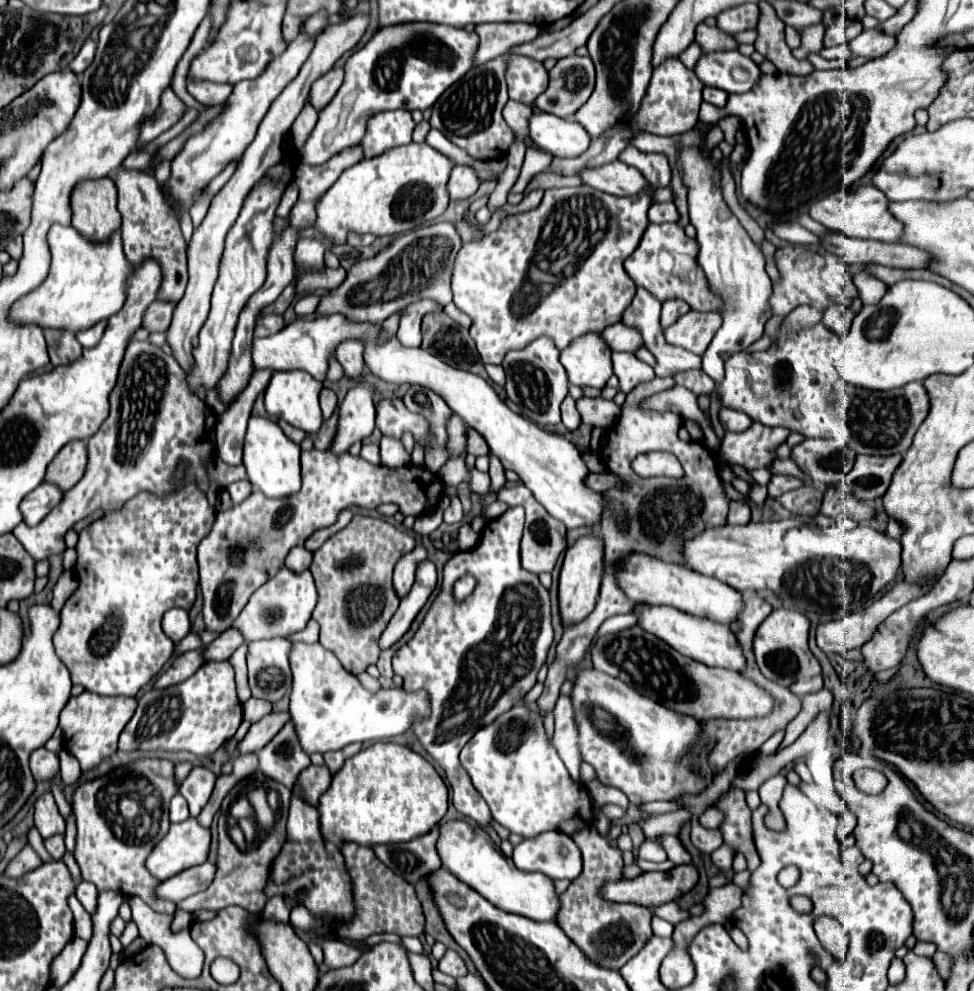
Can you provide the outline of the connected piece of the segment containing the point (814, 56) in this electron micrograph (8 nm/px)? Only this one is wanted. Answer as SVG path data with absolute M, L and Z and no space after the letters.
M818 51L810 53L810 55L808 55L808 61L810 61L816 69L836 69L836 67L840 67L840 61L828 61L828 59L824 59Z

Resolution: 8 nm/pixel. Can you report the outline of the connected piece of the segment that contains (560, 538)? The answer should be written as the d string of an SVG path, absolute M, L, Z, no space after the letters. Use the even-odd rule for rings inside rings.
M524 483L512 485L512 487L504 487L500 491L496 491L498 499L508 503L508 505L522 505L526 509L526 529L524 529L524 537L522 537L522 569L540 575L540 573L552 573L560 553L566 549L566 527L552 519L548 515L548 511L544 511L544 507L534 499L532 491L528 491L528 487Z

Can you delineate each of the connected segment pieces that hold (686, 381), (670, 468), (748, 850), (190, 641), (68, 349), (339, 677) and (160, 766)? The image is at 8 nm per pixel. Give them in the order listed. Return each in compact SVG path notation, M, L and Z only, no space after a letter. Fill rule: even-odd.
M686 371L686 373L680 373L680 375L676 375L676 383L688 387L696 395L702 395L702 393L710 395L714 391L714 385L716 385L712 381L712 377L704 375L704 371Z
M664 451L638 455L638 457L632 461L632 469L634 469L640 477L654 477L654 475L680 477L680 475L682 475L680 461L674 459L672 453L664 453Z
M734 789L720 797L716 803L726 813L726 819L720 827L720 833L724 835L724 843L742 843L740 851L748 859L748 871L756 871L760 865L760 855L756 847L752 845L752 811L746 805L744 791Z
M190 633L190 635L186 635L186 637L184 637L176 647L174 647L174 653L176 653L176 657L178 657L178 655L190 651L190 649L198 649L200 645L202 645L200 637L198 637L196 633Z
M44 329L44 339L50 355L50 363L54 367L62 363L72 363L72 359L80 357L82 345L78 343L76 335L72 331L60 331L60 329Z
M292 643L290 667L294 675L290 717L294 721L300 745L308 755L338 751L356 741L384 741L408 733L418 719L428 719L430 703L426 691L408 693L392 687L372 693L364 689L360 681L340 665L336 655L320 643Z
M142 759L92 783L80 785L74 793L72 811L78 825L74 857L80 865L82 879L94 883L98 891L114 889L138 895L156 913L172 915L176 909L174 903L152 899L152 887L156 887L158 881L148 875L144 859L168 833L168 803L176 793L174 763L166 759Z

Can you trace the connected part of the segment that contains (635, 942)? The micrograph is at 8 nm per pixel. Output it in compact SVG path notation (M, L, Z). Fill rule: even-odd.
M588 827L588 831L574 835L576 845L582 851L584 859L584 871L578 879L570 883L566 893L560 895L562 909L558 925L564 929L564 933L588 955L588 959L600 963L602 967L620 969L626 961L630 961L652 937L652 911L634 905L634 903L608 903L600 899L598 889L600 883L606 883L610 879L620 879L622 875L622 851L618 847L612 847L598 831L596 827Z

